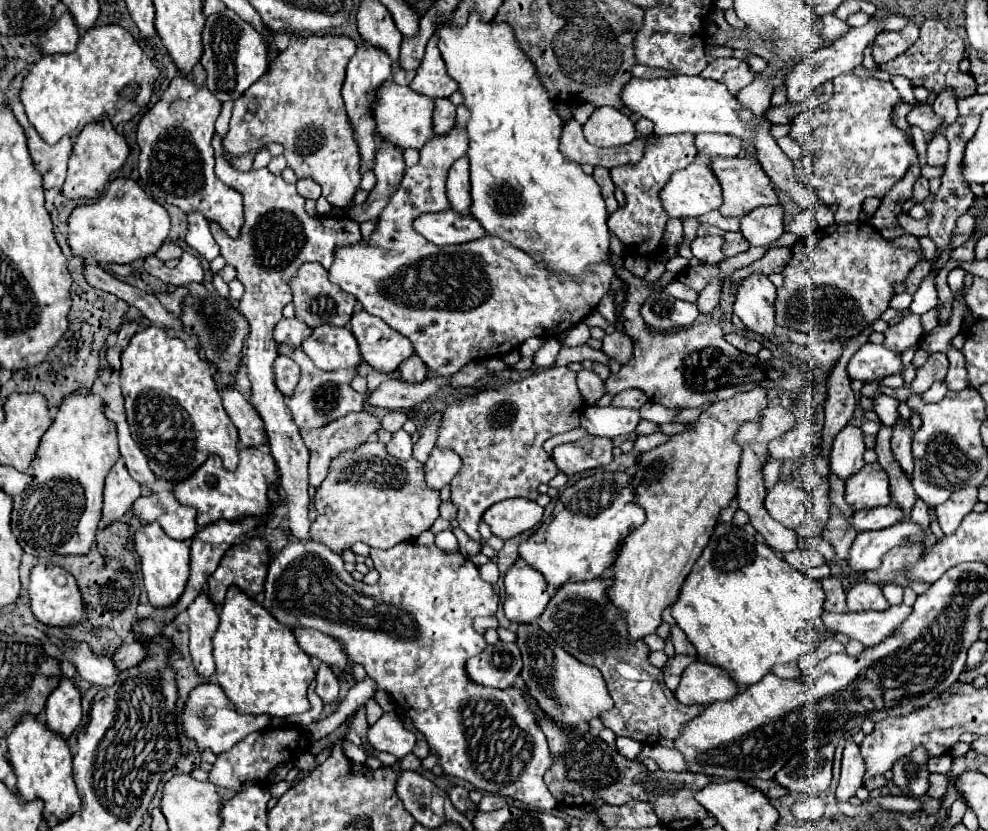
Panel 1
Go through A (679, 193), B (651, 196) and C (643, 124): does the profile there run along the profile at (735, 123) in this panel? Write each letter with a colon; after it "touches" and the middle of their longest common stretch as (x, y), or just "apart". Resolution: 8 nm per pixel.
A: apart
B: touches (675, 133)
C: touches (649, 120)

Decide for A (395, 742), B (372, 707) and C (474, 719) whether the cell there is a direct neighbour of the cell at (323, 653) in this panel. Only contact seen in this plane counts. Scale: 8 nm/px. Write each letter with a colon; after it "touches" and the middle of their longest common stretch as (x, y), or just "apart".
A: apart
B: apart
C: touches (317, 630)

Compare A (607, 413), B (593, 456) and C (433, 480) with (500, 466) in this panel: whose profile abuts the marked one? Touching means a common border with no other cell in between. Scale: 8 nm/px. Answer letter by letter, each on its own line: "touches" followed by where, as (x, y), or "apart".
A: touches (579, 416)
B: touches (555, 464)
C: touches (459, 458)

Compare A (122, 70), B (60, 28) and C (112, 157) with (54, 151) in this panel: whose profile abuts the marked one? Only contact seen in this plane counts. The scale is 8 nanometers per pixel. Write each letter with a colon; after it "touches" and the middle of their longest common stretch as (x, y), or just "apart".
A: touches (47, 142)
B: apart
C: touches (67, 163)

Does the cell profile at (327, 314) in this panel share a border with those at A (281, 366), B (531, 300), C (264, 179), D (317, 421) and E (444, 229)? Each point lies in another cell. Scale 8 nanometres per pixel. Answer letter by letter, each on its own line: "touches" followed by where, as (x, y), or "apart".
A: apart
B: touches (340, 286)
C: touches (297, 270)
D: apart
E: apart

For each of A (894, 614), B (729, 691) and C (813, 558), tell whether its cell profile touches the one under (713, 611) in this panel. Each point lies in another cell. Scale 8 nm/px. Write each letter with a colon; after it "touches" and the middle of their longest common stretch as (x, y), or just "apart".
A: touches (823, 622)
B: touches (723, 670)
C: touches (791, 565)

